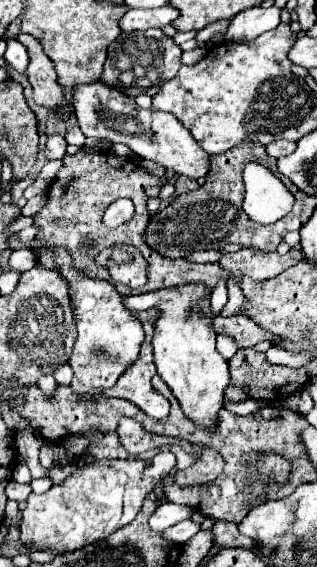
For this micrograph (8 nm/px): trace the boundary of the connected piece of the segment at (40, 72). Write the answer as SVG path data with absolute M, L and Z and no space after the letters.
M19 35L17 41L21 41L27 47L31 57L27 73L29 73L29 83L33 87L33 101L37 105L43 105L55 111L59 121L69 119L65 93L63 93L63 87L59 87L57 83L57 73L53 69L51 59L43 53L43 47L31 35Z

